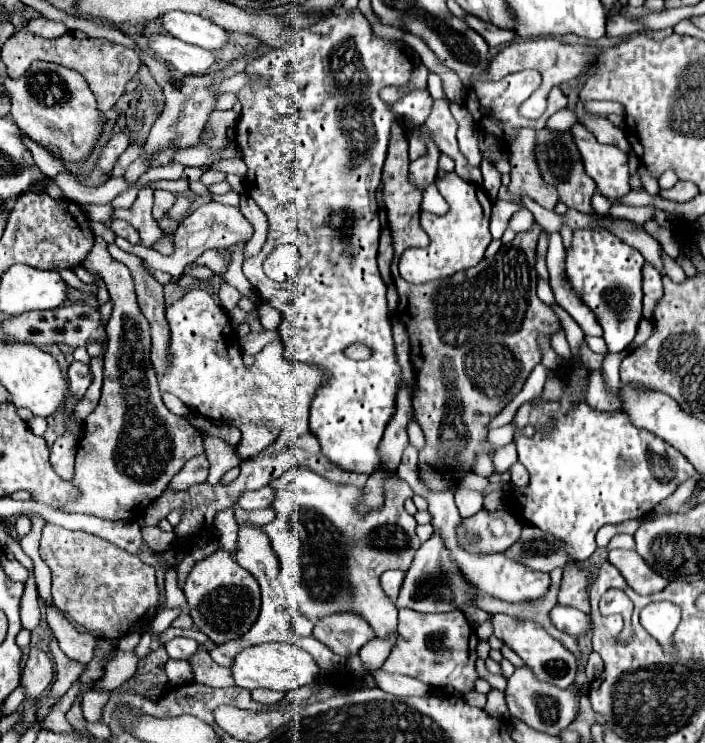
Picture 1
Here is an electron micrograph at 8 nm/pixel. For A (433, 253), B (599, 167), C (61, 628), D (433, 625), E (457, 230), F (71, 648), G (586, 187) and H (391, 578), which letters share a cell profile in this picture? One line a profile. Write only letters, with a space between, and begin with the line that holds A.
A E
B
C F
D
G
H

